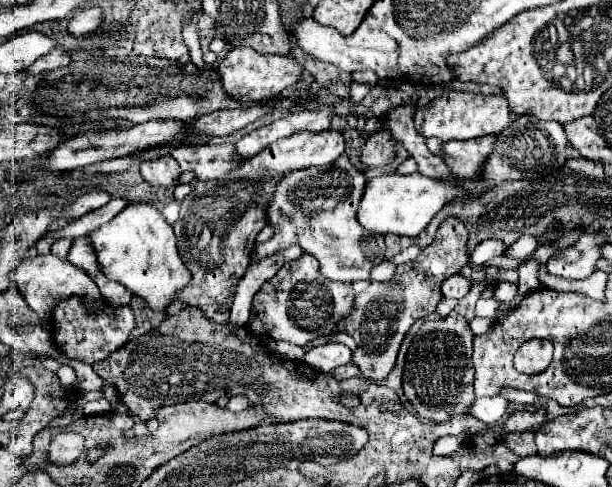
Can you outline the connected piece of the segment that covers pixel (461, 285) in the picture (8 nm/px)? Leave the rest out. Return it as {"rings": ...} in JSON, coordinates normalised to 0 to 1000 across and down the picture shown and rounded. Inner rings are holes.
{"rings":[[[737,565],[730,569],[724,581],[721,581],[721,602],[724,610],[740,610],[740,614],[750,614],[750,610],[760,610],[766,598],[766,573],[753,569],[753,565]]]}

